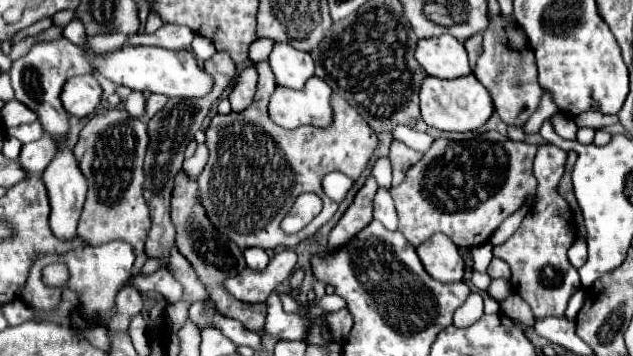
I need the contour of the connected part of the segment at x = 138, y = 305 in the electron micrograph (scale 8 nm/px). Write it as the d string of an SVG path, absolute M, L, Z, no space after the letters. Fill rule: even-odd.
M131 286L121 288L117 298L115 298L115 306L117 306L117 314L111 318L109 328L127 330L129 320L143 310L143 296Z

